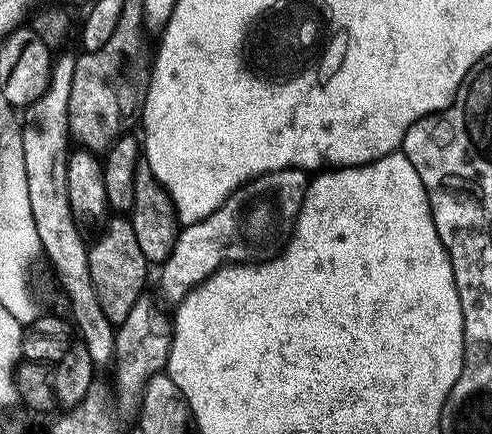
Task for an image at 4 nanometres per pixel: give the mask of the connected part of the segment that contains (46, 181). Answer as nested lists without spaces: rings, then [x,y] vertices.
[[[74,56],[54,58],[51,82],[45,95],[22,110],[21,147],[25,150],[29,204],[33,210],[33,223],[37,227],[42,256],[51,260],[59,276],[59,285],[67,292],[67,299],[71,303],[69,317],[77,330],[78,340],[89,351],[89,359],[93,359],[95,366],[103,367],[110,366],[115,356],[116,326],[105,319],[105,311],[101,311],[101,303],[97,303],[97,291],[93,291],[93,279],[89,275],[89,245],[83,242],[84,230],[76,225],[69,207],[67,158],[73,145],[69,131],[69,90],[73,87],[74,66]]]

